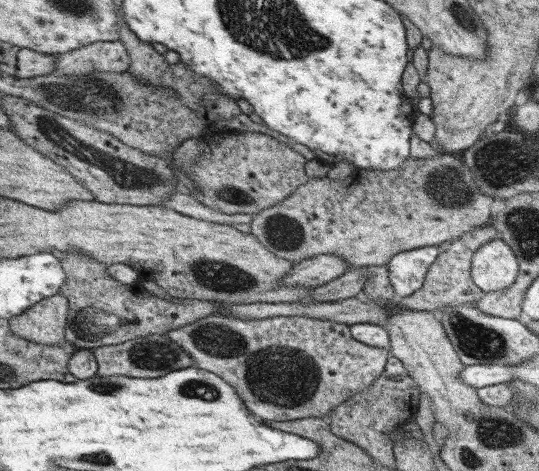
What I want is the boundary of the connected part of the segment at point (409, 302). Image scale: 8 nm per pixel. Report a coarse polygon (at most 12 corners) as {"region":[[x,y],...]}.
{"region":[[491,225],[461,235],[427,267],[423,287],[393,305],[475,305],[473,253]]}

